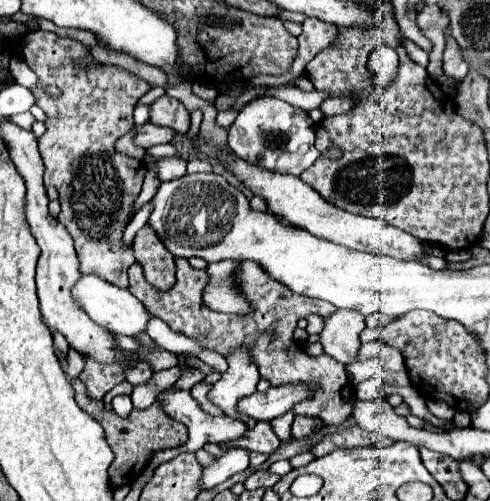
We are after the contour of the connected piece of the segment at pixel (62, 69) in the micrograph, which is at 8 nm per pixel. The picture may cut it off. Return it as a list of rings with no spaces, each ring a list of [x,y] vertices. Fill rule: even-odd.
[[[41,29],[17,39],[17,47],[21,47],[21,53],[27,65],[39,75],[39,87],[33,89],[33,95],[37,105],[47,115],[45,119],[47,131],[43,137],[37,139],[39,151],[45,163],[45,185],[51,185],[59,191],[61,213],[57,219],[61,225],[65,225],[65,229],[75,241],[81,273],[97,273],[99,277],[105,277],[105,281],[117,287],[127,287],[127,269],[135,263],[135,257],[131,255],[131,249],[121,249],[121,237],[123,237],[125,225],[129,223],[133,201],[141,193],[143,179],[145,179],[145,165],[137,159],[129,159],[117,153],[115,141],[121,135],[129,133],[129,129],[133,129],[135,103],[151,89],[151,85],[141,77],[133,75],[131,71],[117,65],[101,63],[87,69],[77,67],[75,63],[91,55],[89,47],[83,45],[81,41],[63,39],[63,37],[57,37],[55,33],[47,33]],[[49,85],[55,85],[61,91],[59,99],[51,99],[45,93],[43,87],[49,87]]]

